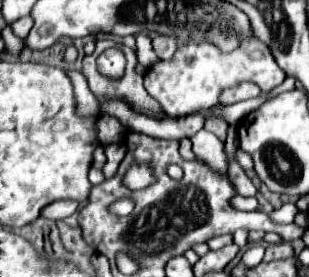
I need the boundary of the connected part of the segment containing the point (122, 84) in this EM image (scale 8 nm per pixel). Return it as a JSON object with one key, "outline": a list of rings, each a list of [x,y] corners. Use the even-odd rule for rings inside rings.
{"outline":[[[105,40],[105,42],[97,42],[97,48],[95,48],[95,52],[91,56],[83,58],[81,72],[87,78],[89,88],[95,94],[97,100],[101,100],[101,98],[117,98],[117,100],[125,102],[135,114],[147,114],[147,112],[163,114],[161,106],[157,106],[157,100],[147,94],[147,90],[143,86],[143,76],[139,76],[135,72],[135,66],[137,66],[135,50],[131,50],[131,48],[123,46],[123,44],[117,44],[113,40]],[[107,48],[119,48],[127,58],[125,76],[119,78],[119,80],[109,80],[109,78],[105,78],[105,76],[101,76],[97,72],[95,60]]]}

